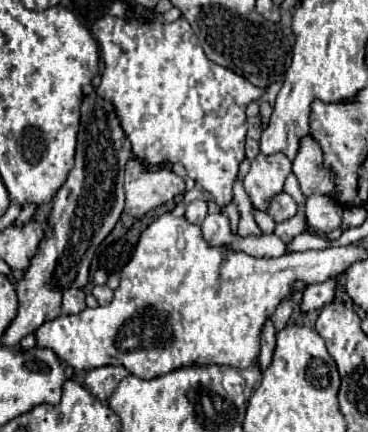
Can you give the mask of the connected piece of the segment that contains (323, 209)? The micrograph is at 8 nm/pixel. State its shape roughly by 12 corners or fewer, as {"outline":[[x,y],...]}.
{"outline":[[326,196],[306,200],[306,220],[322,234],[338,228],[342,206]]}

